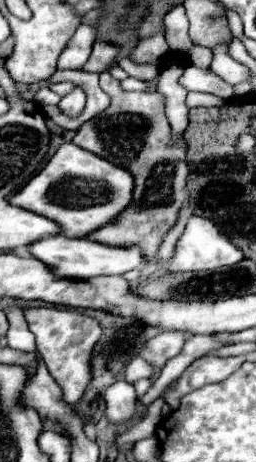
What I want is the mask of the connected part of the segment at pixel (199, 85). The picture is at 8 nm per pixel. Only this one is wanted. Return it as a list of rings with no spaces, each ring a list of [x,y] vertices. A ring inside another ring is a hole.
[[[187,65],[185,71],[183,71],[183,75],[179,77],[179,83],[187,91],[211,93],[211,95],[217,95],[217,97],[223,97],[223,99],[231,99],[233,97],[233,87],[227,85],[227,83],[223,83],[209,69],[197,69],[193,65]]]

